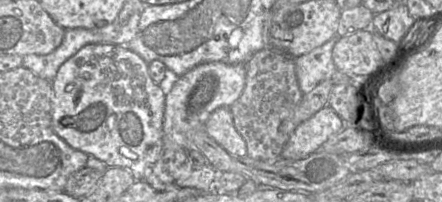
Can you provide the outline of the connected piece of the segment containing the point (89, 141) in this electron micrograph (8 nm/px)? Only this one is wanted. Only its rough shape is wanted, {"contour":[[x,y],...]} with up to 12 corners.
{"contour":[[87,44],[52,81],[52,127],[129,170],[163,153],[146,61]]}

